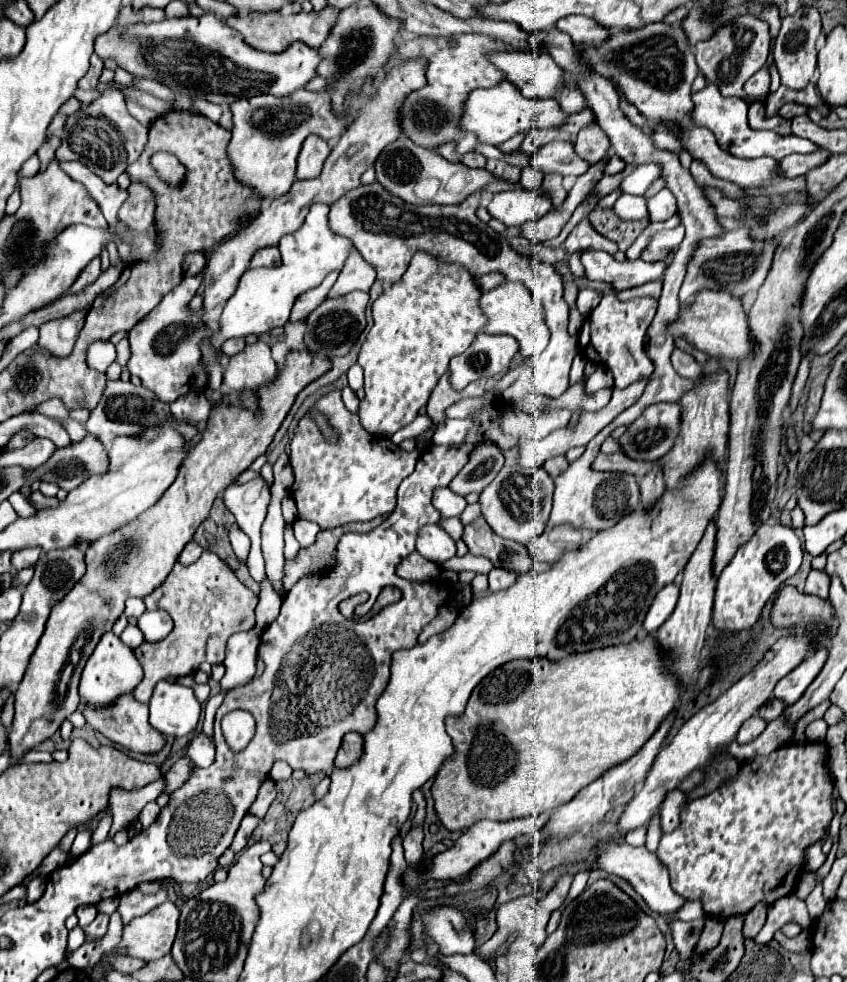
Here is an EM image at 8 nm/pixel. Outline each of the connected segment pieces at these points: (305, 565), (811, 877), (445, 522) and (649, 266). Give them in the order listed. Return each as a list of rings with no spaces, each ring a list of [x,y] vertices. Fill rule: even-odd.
[[[378,517],[370,523],[360,523],[360,527],[352,527],[352,523],[348,525],[342,525],[342,527],[336,527],[336,529],[326,529],[326,531],[320,531],[316,541],[306,547],[306,549],[300,549],[298,555],[294,557],[294,561],[286,561],[284,563],[284,579],[282,579],[282,585],[284,585],[284,597],[286,593],[292,589],[292,585],[296,585],[302,577],[306,575],[318,575],[318,573],[324,573],[328,571],[328,567],[334,565],[334,555],[336,555],[336,545],[340,541],[340,537],[346,533],[346,531],[370,531],[374,529],[376,523],[380,523],[384,517]]]
[[[815,872],[806,873],[803,878],[800,879],[795,890],[795,894],[798,898],[805,900],[806,897],[813,890],[817,883],[817,877]]]
[[[450,517],[450,519],[442,519],[440,521],[440,525],[442,525],[442,529],[454,539],[454,541],[458,541],[460,539],[460,531],[464,529],[464,525],[460,523],[460,519],[458,517]]]
[[[584,251],[582,265],[586,269],[588,279],[610,283],[614,291],[640,287],[640,285],[644,285],[648,281],[656,281],[664,275],[662,261],[646,263],[642,259],[636,259],[636,261],[620,263],[604,251]]]

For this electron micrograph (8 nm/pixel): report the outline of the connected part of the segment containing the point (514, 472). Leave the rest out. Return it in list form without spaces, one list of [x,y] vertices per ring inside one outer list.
[[[506,465],[496,479],[480,493],[480,509],[490,529],[504,539],[526,545],[530,539],[540,537],[552,509],[554,481],[544,469],[520,469],[520,465]]]

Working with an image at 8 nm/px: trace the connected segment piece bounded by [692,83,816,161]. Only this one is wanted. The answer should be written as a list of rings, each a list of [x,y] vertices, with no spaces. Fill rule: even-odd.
[[[708,83],[702,91],[698,91],[694,95],[694,119],[696,119],[696,125],[702,125],[702,127],[708,127],[720,149],[732,153],[734,157],[740,157],[740,159],[758,159],[758,157],[772,157],[776,161],[780,161],[782,157],[786,155],[792,155],[792,153],[812,153],[816,151],[816,145],[812,145],[812,141],[808,139],[800,139],[796,135],[778,135],[774,131],[752,131],[748,127],[748,119],[746,119],[746,113],[748,113],[748,105],[744,105],[744,101],[740,101],[740,97],[722,97],[720,91],[716,89],[716,85]]]

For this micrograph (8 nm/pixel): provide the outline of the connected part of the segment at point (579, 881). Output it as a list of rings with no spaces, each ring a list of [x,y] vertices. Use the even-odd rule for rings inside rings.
[[[580,871],[580,873],[574,877],[572,885],[570,885],[570,893],[568,893],[568,897],[566,897],[566,901],[564,901],[562,907],[566,907],[570,901],[574,901],[574,899],[584,891],[586,881],[588,881],[588,871]]]

